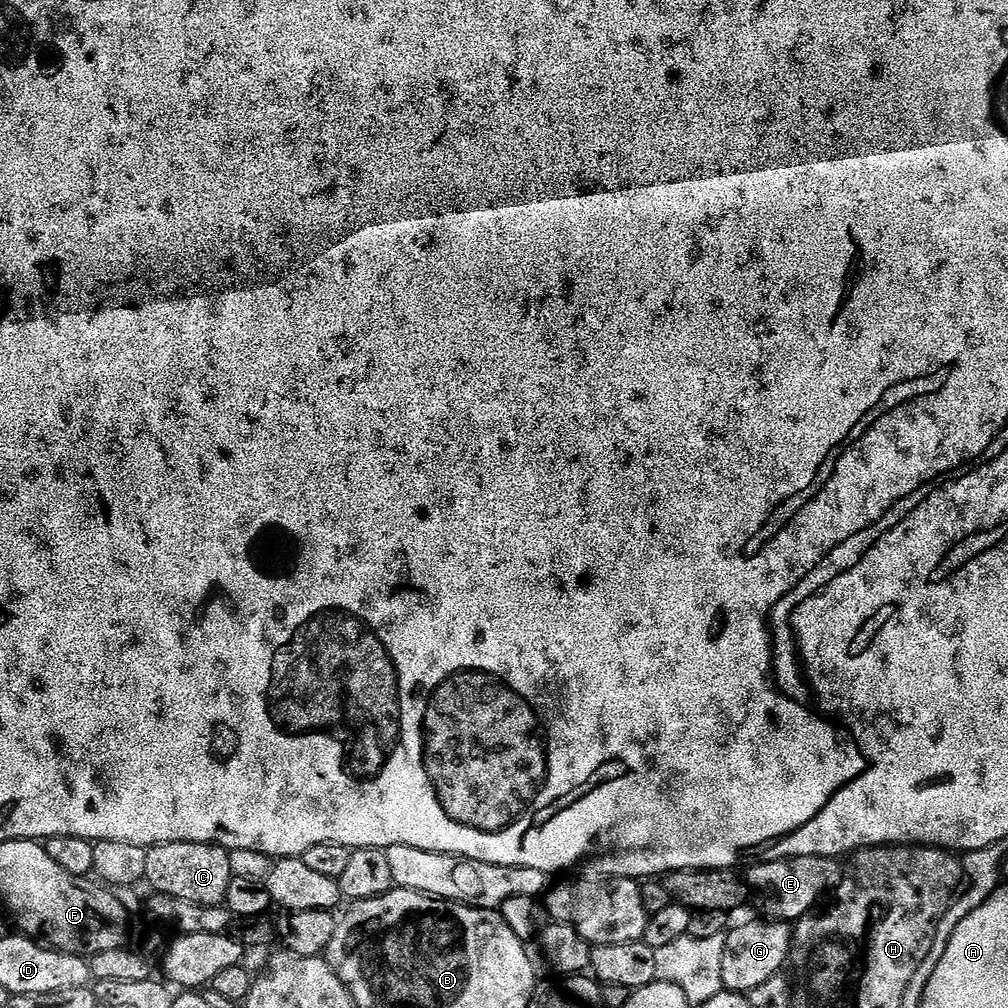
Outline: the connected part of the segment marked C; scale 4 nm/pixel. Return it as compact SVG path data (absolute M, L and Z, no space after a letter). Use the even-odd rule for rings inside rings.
M170 842L155 844L148 849L144 880L152 883L151 891L173 896L186 902L204 905L223 905L228 899L228 887L232 881L229 849L218 844L198 842Z

